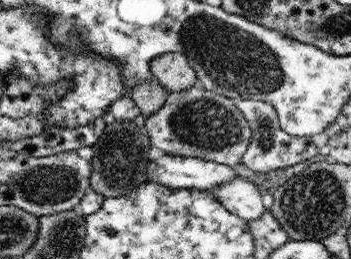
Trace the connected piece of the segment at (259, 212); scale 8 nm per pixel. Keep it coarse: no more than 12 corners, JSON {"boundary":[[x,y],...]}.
{"boundary":[[238,175],[206,191],[245,221],[267,210],[256,185]]}

